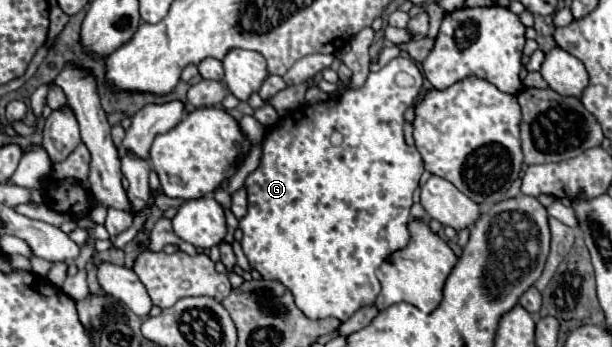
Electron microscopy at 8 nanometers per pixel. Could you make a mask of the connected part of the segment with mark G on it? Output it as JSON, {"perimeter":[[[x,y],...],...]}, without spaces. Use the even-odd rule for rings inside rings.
{"perimeter":[[[398,56],[398,58],[390,60],[386,66],[382,66],[378,72],[370,72],[364,86],[350,88],[344,94],[340,94],[338,98],[330,98],[330,100],[320,102],[316,106],[302,106],[300,110],[296,110],[296,112],[288,114],[286,118],[282,118],[282,122],[266,134],[262,164],[258,166],[258,170],[254,170],[246,178],[248,214],[240,220],[240,230],[244,234],[242,250],[244,250],[250,266],[254,270],[258,270],[262,274],[262,278],[276,280],[292,292],[296,306],[304,312],[306,318],[318,320],[318,318],[332,316],[332,318],[338,318],[340,322],[346,322],[362,306],[372,306],[376,302],[376,296],[380,294],[380,282],[376,278],[376,270],[378,270],[380,262],[384,262],[384,258],[388,258],[388,254],[394,254],[396,250],[400,250],[400,246],[408,246],[408,222],[412,220],[410,208],[414,204],[412,194],[420,184],[420,176],[424,172],[424,162],[420,158],[420,152],[406,144],[402,126],[406,122],[404,112],[420,100],[422,84],[424,84],[424,78],[422,78],[420,70],[416,68],[416,64],[408,58]],[[334,130],[342,132],[342,136],[344,136],[340,146],[332,146],[332,142],[330,142],[330,134]]]}

